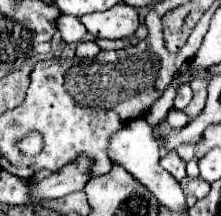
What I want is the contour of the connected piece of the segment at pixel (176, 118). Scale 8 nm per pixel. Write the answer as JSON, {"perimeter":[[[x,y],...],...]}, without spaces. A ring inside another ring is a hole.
{"perimeter":[[[171,111],[168,114],[166,121],[172,129],[180,129],[187,124],[188,117],[183,112]]]}

